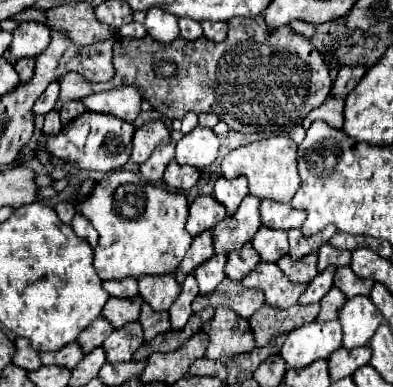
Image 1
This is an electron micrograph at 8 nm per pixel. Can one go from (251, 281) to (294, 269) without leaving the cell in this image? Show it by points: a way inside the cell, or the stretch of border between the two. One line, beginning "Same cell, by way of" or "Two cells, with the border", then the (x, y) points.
Two cells, with the border (277, 263), (278, 268), (280, 268), (280, 270), (282, 270), (282, 272), (288, 277), (288, 280), (290, 280), (290, 282), (308, 284)

